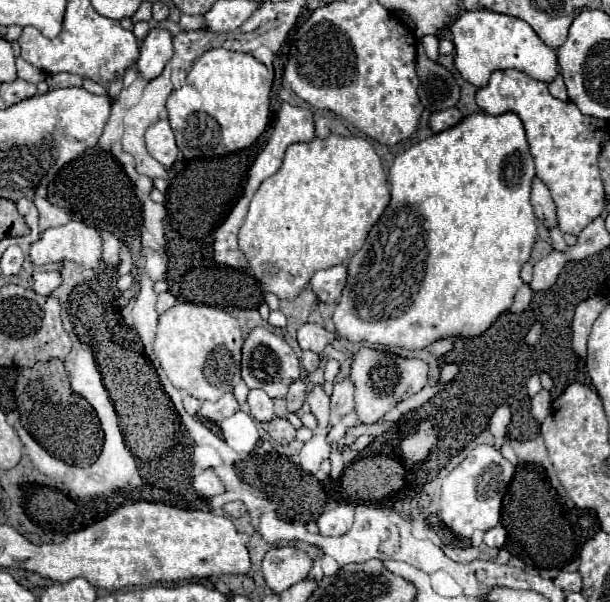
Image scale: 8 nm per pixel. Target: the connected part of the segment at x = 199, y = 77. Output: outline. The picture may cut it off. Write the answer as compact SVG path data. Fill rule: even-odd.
M210 49L200 55L180 91L172 91L166 109L178 149L186 159L226 155L250 147L266 129L272 75L250 53Z

